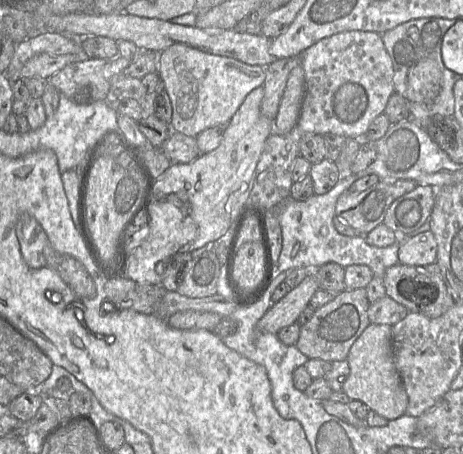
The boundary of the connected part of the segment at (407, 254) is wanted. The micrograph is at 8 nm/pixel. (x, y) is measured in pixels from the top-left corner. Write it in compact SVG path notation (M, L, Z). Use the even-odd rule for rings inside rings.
M431 230L407 239L398 251L399 263L409 266L426 266L437 261L437 242Z

